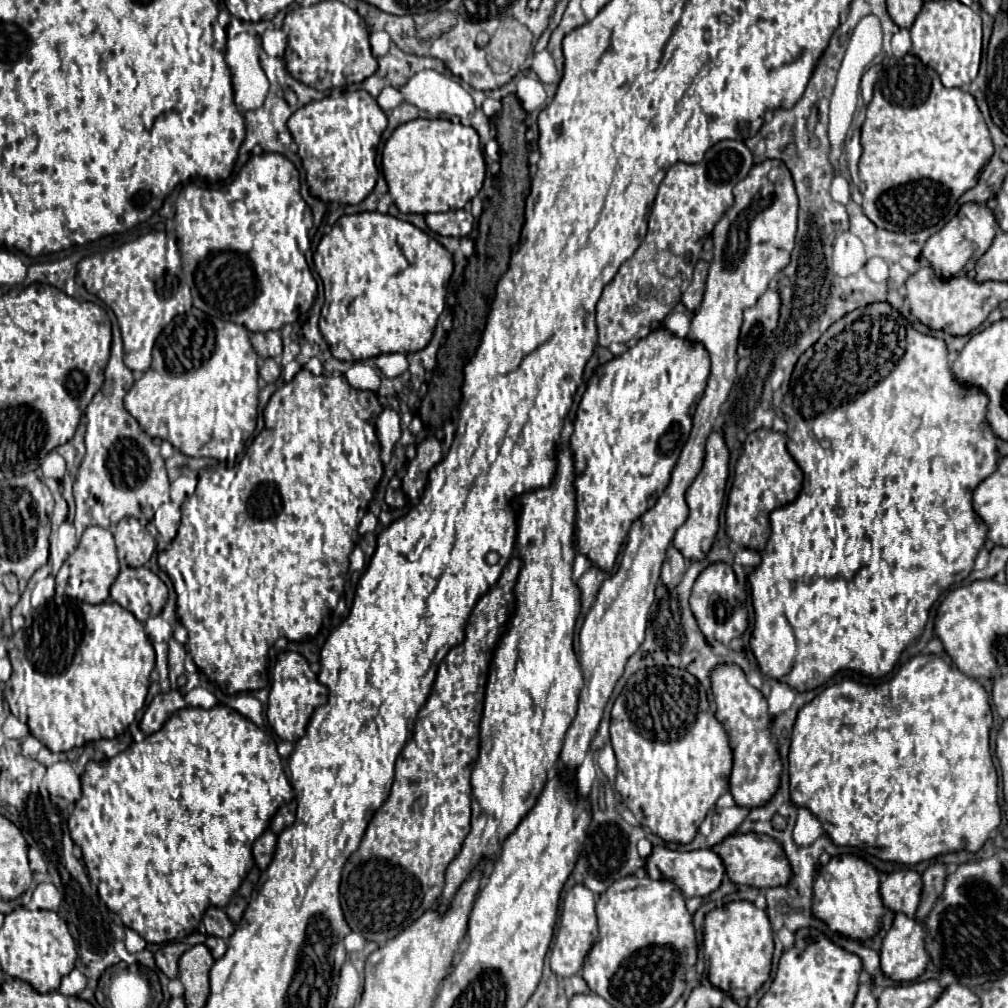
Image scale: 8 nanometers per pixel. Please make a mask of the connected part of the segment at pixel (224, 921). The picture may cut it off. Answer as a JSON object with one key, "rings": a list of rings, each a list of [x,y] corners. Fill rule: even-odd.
{"rings":[[[218,907],[206,909],[202,923],[206,925],[206,933],[208,933],[208,935],[214,935],[214,937],[228,939],[228,937],[234,933],[232,921],[230,921],[228,915],[226,915],[222,909],[218,909]]]}

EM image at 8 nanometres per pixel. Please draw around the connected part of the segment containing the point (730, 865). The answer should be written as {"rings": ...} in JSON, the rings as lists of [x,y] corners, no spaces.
{"rings":[[[756,833],[730,835],[718,845],[718,855],[722,857],[722,861],[726,865],[728,877],[738,885],[750,885],[756,889],[780,887],[780,885],[788,885],[788,881],[792,877],[790,861],[788,861],[782,845],[766,835],[756,835]]]}

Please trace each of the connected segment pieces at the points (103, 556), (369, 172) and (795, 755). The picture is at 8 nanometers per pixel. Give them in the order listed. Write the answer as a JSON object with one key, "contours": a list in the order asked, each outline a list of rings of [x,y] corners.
{"contours":[[[[88,527],[82,533],[76,551],[64,561],[64,565],[60,567],[55,577],[56,595],[70,599],[78,597],[78,600],[86,603],[104,603],[108,601],[110,585],[114,583],[118,571],[120,567],[118,567],[117,550],[112,533],[104,527]]],[[[362,89],[344,91],[336,99],[312,101],[292,113],[286,125],[298,145],[310,195],[324,203],[338,201],[344,205],[356,205],[366,199],[376,185],[376,149],[386,123],[386,115],[376,99]]],[[[936,653],[936,655],[916,655],[910,661],[906,661],[896,675],[890,679],[878,683],[878,685],[866,685],[858,683],[854,679],[842,679],[830,687],[826,687],[822,693],[818,693],[810,703],[806,703],[796,717],[794,731],[792,731],[792,743],[790,743],[790,797],[794,805],[808,807],[822,823],[824,831],[830,835],[830,839],[836,845],[850,845],[858,849],[866,849],[870,855],[884,859],[884,861],[896,861],[904,865],[916,865],[926,859],[934,859],[944,853],[952,851],[978,851],[984,841],[988,839],[990,831],[994,831],[1000,825],[1000,807],[998,807],[998,775],[992,763],[990,753],[990,725],[992,725],[992,711],[988,703],[988,695],[984,687],[974,679],[964,675],[948,653]]]]}

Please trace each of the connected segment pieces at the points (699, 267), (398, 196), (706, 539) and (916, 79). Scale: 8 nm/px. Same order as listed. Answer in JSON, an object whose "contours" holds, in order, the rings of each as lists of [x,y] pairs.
{"contours":[[[[700,259],[694,267],[694,279],[692,283],[688,285],[686,293],[682,295],[682,303],[686,305],[688,311],[696,311],[698,305],[702,303],[702,297],[704,297],[704,285],[706,285],[706,273],[708,273],[708,267],[710,263]]],[[[414,119],[414,121],[408,121],[408,123],[400,125],[390,135],[390,139],[386,141],[384,151],[382,151],[382,173],[384,173],[384,179],[388,183],[388,193],[390,193],[392,201],[396,203],[396,207],[402,213],[422,213],[422,215],[426,215],[426,213],[442,213],[442,211],[450,211],[450,209],[462,209],[468,201],[472,201],[476,197],[476,193],[482,189],[482,181],[484,181],[484,175],[486,175],[486,165],[484,165],[484,155],[482,155],[482,147],[480,147],[480,141],[478,141],[478,133],[472,127],[464,127],[462,123],[452,123],[450,119]]],[[[714,431],[706,443],[704,465],[702,465],[700,473],[696,475],[694,483],[686,491],[686,503],[690,507],[690,515],[688,515],[686,523],[676,531],[674,541],[672,541],[672,545],[688,561],[702,561],[714,543],[714,537],[718,531],[718,515],[722,509],[726,479],[728,479],[728,447],[724,443],[724,435],[720,431]]],[[[914,55],[894,59],[878,73],[874,97],[862,125],[862,149],[860,193],[864,197],[864,215],[880,229],[904,233],[916,233],[940,223],[954,209],[958,197],[978,183],[982,167],[994,153],[990,131],[974,97],[962,89],[942,87],[938,73]]]]}

